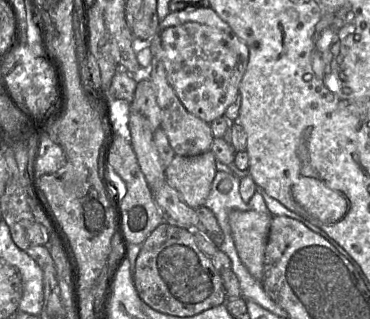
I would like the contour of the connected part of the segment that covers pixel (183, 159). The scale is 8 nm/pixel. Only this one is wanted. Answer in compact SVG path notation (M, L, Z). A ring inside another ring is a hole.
M212 151L195 156L176 154L165 168L165 177L183 201L195 209L204 205L216 172L216 158Z

